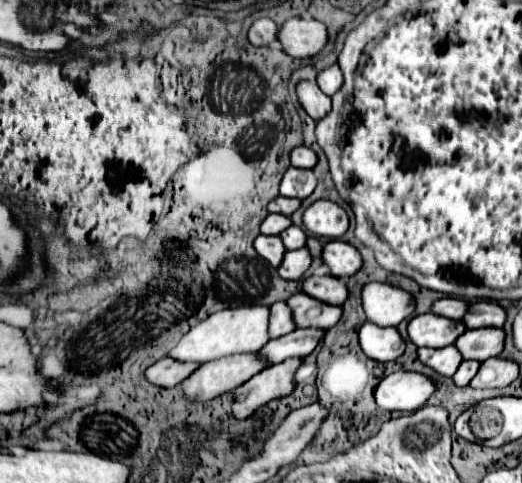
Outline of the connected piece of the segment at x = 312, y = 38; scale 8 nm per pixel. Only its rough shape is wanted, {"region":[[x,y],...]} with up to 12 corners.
{"region":[[309,18],[281,26],[279,42],[293,58],[313,58],[327,26]]}

